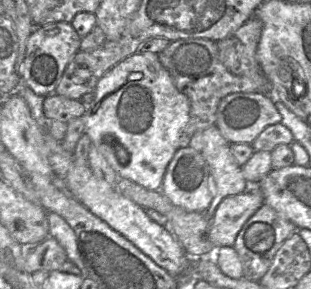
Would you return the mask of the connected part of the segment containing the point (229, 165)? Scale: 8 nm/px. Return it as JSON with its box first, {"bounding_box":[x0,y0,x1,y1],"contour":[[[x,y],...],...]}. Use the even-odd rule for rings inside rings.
{"bounding_box":[188,125,250,219],"contour":[[[215,125],[195,133],[188,146],[199,152],[209,167],[213,198],[204,213],[211,219],[225,198],[241,194],[250,186],[232,155],[231,144]]]}

